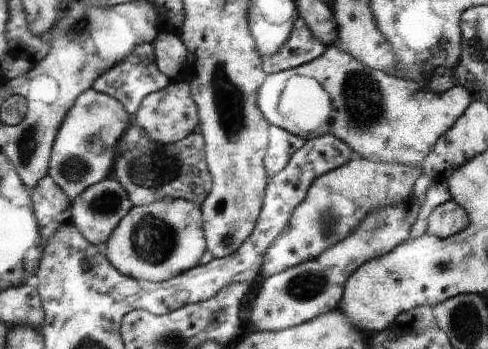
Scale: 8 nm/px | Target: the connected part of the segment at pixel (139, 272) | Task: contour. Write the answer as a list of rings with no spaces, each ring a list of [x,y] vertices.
[[[180,198],[172,202],[161,200],[134,206],[121,219],[104,247],[105,256],[122,275],[137,280],[163,282],[199,265],[206,244],[200,205]]]

